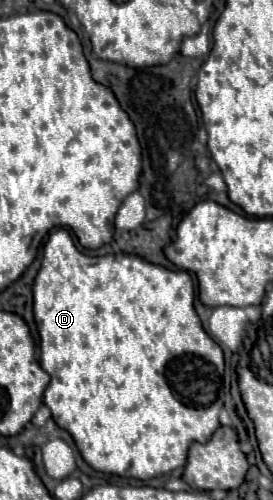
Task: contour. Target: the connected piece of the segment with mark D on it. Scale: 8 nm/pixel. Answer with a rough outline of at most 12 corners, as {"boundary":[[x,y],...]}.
{"boundary":[[50,234],[44,404],[100,472],[220,426],[194,284]]}

